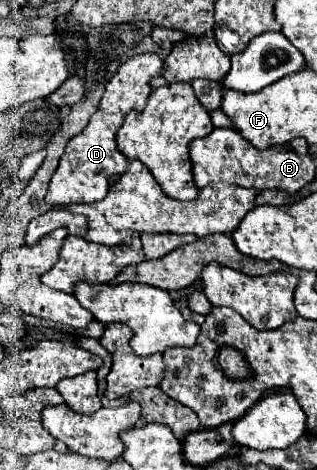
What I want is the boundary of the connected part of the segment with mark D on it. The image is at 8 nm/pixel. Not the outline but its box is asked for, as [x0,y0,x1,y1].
[45,53,163,207]

